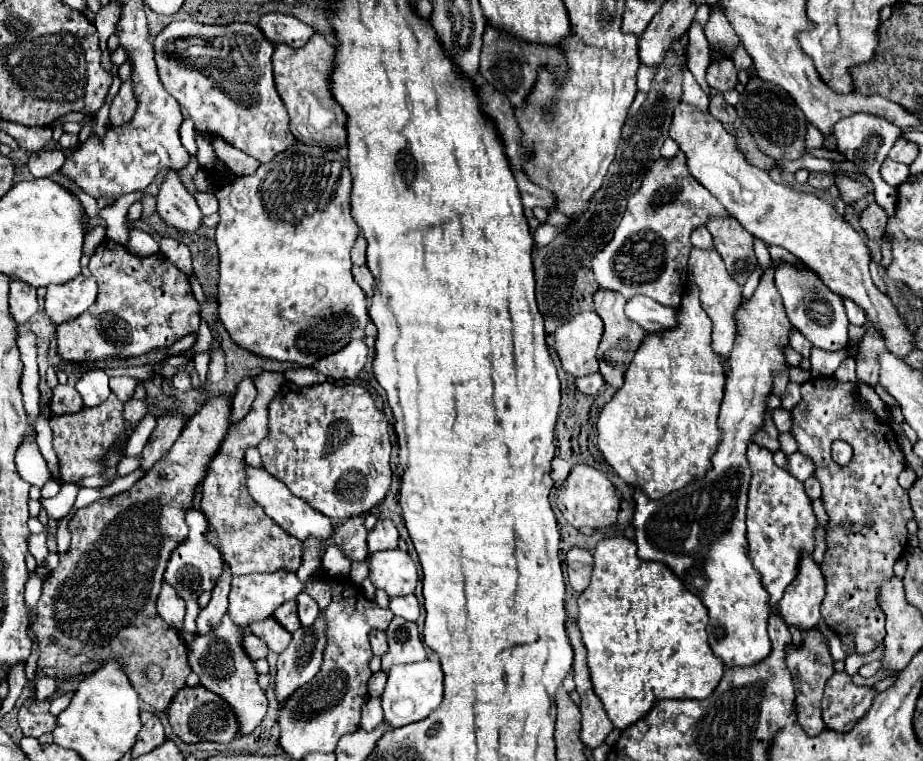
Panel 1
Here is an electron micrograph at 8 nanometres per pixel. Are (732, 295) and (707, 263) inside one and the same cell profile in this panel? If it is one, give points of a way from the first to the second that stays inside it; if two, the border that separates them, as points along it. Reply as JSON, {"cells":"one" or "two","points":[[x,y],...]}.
{"cells":"one","points":[[732,294]]}

